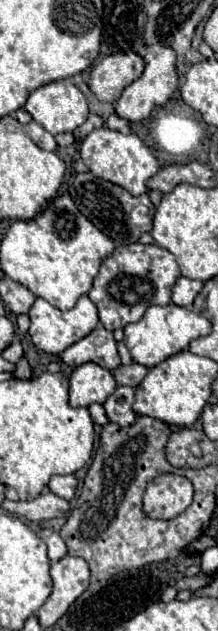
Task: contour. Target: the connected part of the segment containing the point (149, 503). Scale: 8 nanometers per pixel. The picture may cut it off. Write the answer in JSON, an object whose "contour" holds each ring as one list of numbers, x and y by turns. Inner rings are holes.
{"contour":[[164,473,158,475,152,483,148,483,144,493,144,515,150,519,176,519,192,505,194,487,190,479]]}

